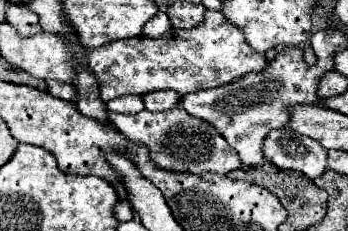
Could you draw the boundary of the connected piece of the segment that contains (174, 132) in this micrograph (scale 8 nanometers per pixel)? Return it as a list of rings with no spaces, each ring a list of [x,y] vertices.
[[[144,109],[134,115],[108,111],[108,121],[132,141],[144,143],[150,149],[152,159],[156,161],[158,167],[164,167],[170,171],[186,171],[186,173],[212,171],[212,173],[222,173],[222,175],[242,167],[238,153],[226,143],[226,139],[222,137],[222,143],[214,139],[212,135],[220,135],[220,133],[210,123],[198,117],[192,117],[184,109],[170,109],[162,113],[152,113]]]

